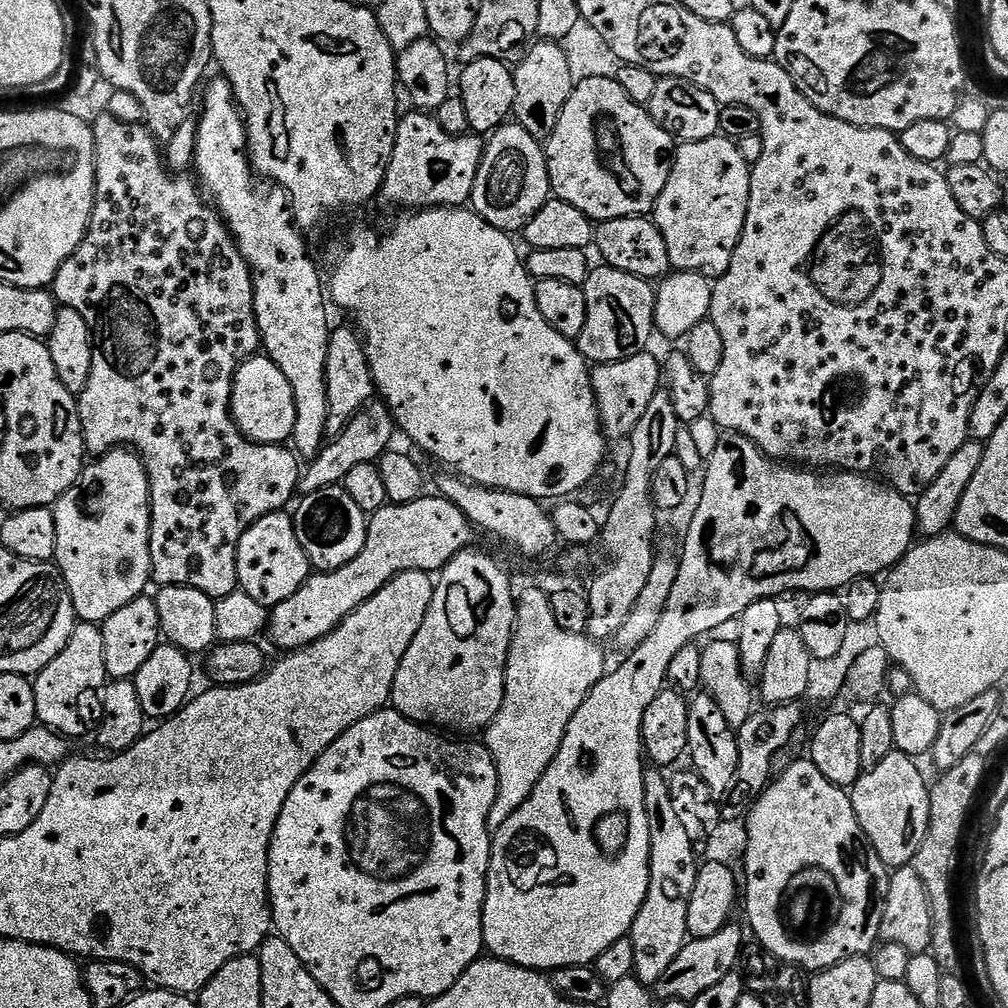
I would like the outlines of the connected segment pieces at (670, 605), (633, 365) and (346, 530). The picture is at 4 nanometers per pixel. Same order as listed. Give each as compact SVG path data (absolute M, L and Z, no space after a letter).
M724 432L716 440L712 448L712 457L706 460L706 484L699 503L698 512L690 523L687 532L683 533L684 550L679 553L680 569L677 570L672 582L669 601L661 614L660 621L654 626L654 632L645 642L633 652L623 657L624 661L604 673L603 678L593 686L589 696L577 713L570 719L566 728L562 746L558 746L558 754L554 754L554 762L542 774L538 786L534 786L530 798L502 822L502 826L492 836L492 857L488 867L488 893L484 899L484 947L495 959L505 960L523 968L533 970L555 970L570 966L595 965L598 957L614 942L625 939L631 933L634 918L638 918L638 910L642 910L642 902L650 886L650 818L646 818L646 802L644 801L644 773L646 757L642 742L642 717L646 715L646 706L658 698L658 694L666 687L671 660L678 655L682 646L706 638L710 630L718 626L739 621L741 614L759 600L780 598L783 592L800 592L815 594L817 592L836 592L843 590L856 580L876 578L895 568L896 563L907 554L917 539L916 510L913 501L887 484L871 477L862 476L859 472L833 471L831 474L821 474L816 470L801 470L778 460L765 456L754 442L737 432Z
M645 350L625 360L613 364L598 364L591 369L592 389L600 411L600 426L609 441L627 441L632 435L634 426L638 426L642 414L646 414L650 398L654 398L654 394L661 391L662 364L650 353L651 351Z
M344 487L323 488L309 496L301 495L299 500L294 511L298 542L302 542L302 550L306 550L309 565L316 572L336 572L346 562L358 558L358 550L366 546L369 517Z

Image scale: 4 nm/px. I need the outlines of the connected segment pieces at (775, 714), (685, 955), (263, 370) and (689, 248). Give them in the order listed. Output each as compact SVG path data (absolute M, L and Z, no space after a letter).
M799 703L777 704L765 707L765 712L753 711L748 721L738 730L738 770L734 785L734 797L738 803L747 805L768 787L774 776L772 763L776 755L795 738L796 731L804 724L804 712L800 707Z
M729 922L723 930L710 938L689 939L684 949L678 954L678 958L670 962L670 970L666 970L664 977L654 985L655 995L657 992L661 1001L686 1000L691 1002L698 998L698 994L706 994L710 986L722 982L726 974L737 971L742 960L742 949L746 944L745 929L741 928L736 925L736 922Z
M254 355L237 370L232 383L232 417L240 433L256 444L283 445L291 441L296 421L294 390L270 357Z
M717 134L702 142L684 142L677 147L676 161L672 163L670 178L666 178L666 186L662 186L662 194L658 194L656 207L650 213L651 219L655 220L662 234L662 239L666 241L666 250L670 254L670 262L675 271L702 274L715 282L722 274L726 274L726 270L730 270L734 250L746 226L751 177L751 167L746 158L742 158L739 143L729 140L726 136Z

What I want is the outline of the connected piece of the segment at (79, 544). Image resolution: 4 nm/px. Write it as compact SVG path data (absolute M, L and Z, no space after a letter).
M121 446L95 457L80 473L76 485L56 501L54 522L54 563L72 599L77 621L103 625L114 610L122 610L126 602L145 595L144 587L152 580L152 495L144 461L135 452Z

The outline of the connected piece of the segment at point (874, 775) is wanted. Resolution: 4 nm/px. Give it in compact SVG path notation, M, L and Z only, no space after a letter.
M893 750L886 754L884 761L878 762L878 766L861 772L850 789L854 814L862 826L864 836L889 870L909 867L915 861L922 842L926 842L930 826L930 784L929 781L924 781L924 776L916 764L919 763L905 752Z

